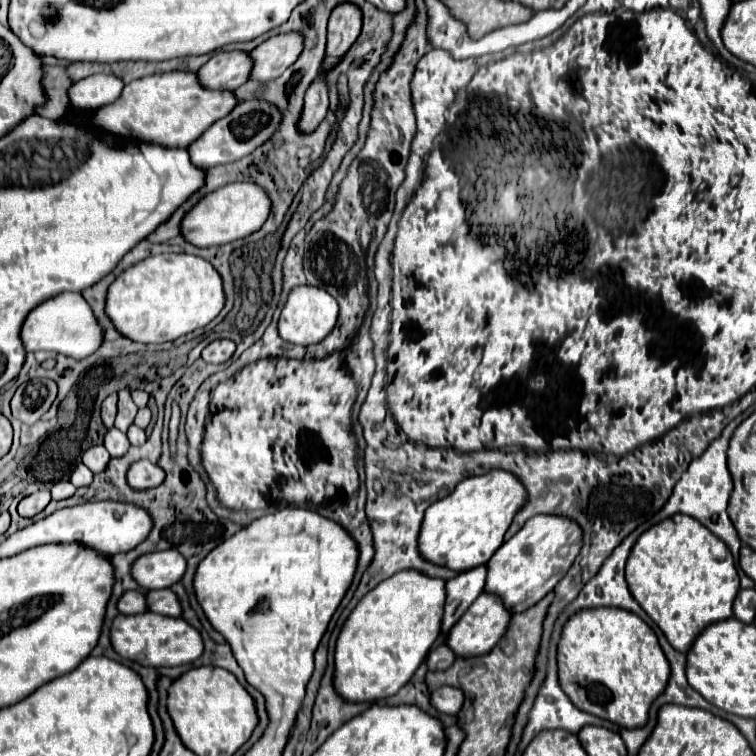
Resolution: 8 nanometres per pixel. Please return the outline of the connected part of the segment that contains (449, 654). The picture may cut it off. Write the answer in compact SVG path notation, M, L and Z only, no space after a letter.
M441 645L441 647L437 647L437 649L433 649L433 651L429 653L427 665L429 665L431 671L433 671L433 669L435 669L435 671L441 671L441 669L445 669L445 667L451 667L455 659L457 659L457 655L455 655L447 645Z

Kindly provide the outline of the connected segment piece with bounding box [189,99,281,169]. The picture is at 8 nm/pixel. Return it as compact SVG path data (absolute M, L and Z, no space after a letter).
M251 99L251 101L241 101L231 115L225 119L219 119L219 123L213 123L195 143L189 145L189 155L195 159L197 167L209 169L221 163L233 163L237 159L243 159L251 155L257 147L267 143L279 129L281 125L281 111L265 101L265 99Z

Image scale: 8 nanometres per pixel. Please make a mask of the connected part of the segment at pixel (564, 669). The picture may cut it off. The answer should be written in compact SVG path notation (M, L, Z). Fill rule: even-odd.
M583 609L563 627L559 641L559 683L571 703L625 729L645 727L651 703L669 683L669 663L653 629L625 609Z

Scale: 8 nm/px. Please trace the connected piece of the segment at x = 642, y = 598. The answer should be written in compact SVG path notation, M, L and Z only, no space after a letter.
M673 515L647 529L631 549L625 575L635 601L659 625L669 643L681 653L691 649L697 635L701 635L707 625L733 617L733 601L739 593L739 575L733 555L719 537L715 537L697 519L691 519L687 515Z

